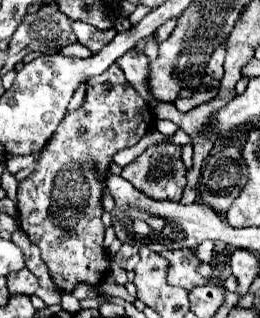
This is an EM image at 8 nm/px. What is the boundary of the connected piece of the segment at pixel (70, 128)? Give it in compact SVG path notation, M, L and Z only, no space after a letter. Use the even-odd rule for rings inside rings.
M112 64L102 76L86 82L84 104L58 124L54 136L42 148L32 174L20 182L20 228L42 250L42 260L62 292L72 292L78 282L100 284L104 280L110 258L102 246L104 180L100 176L108 172L112 156L134 146L152 124L154 116L148 102L126 82L122 68Z

